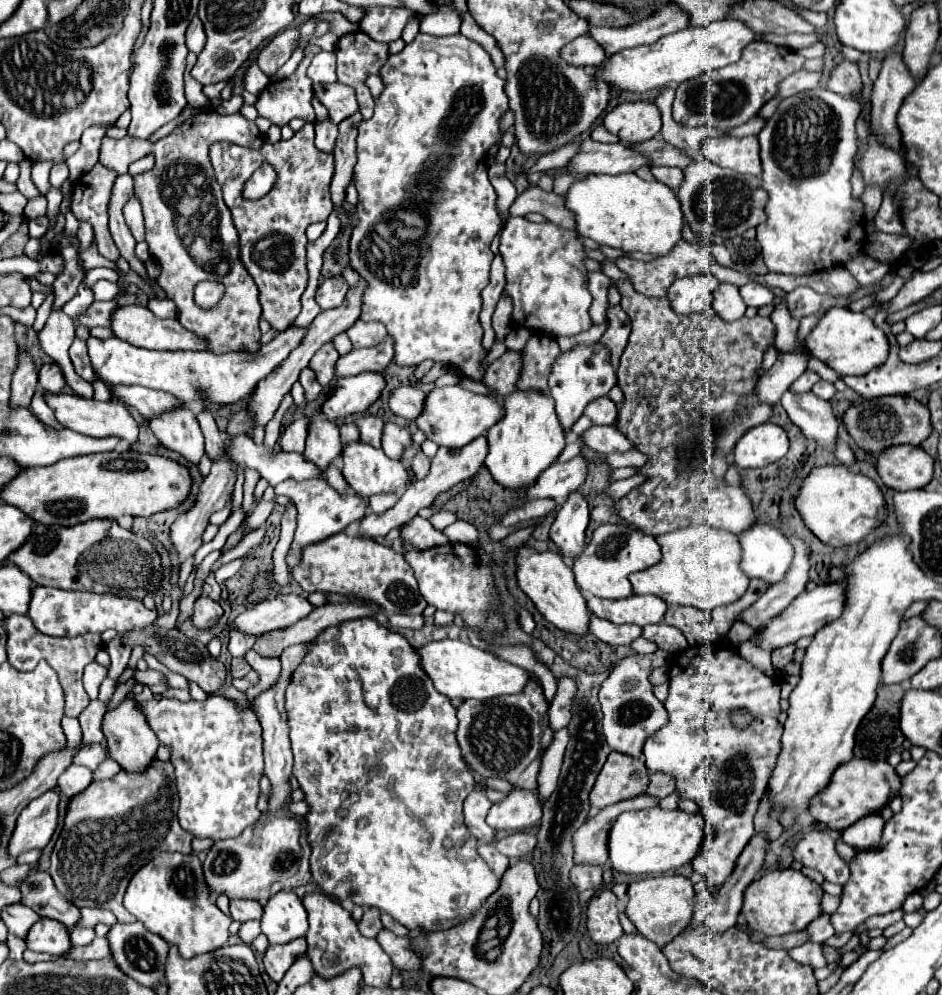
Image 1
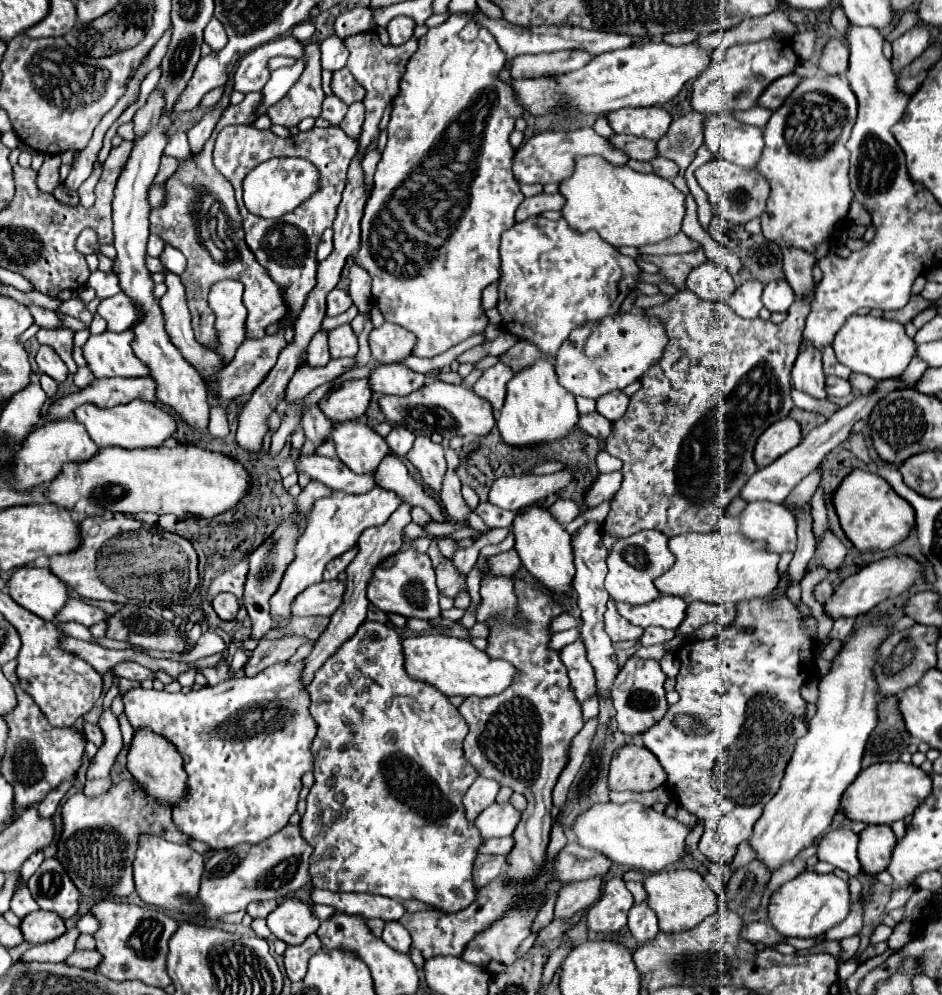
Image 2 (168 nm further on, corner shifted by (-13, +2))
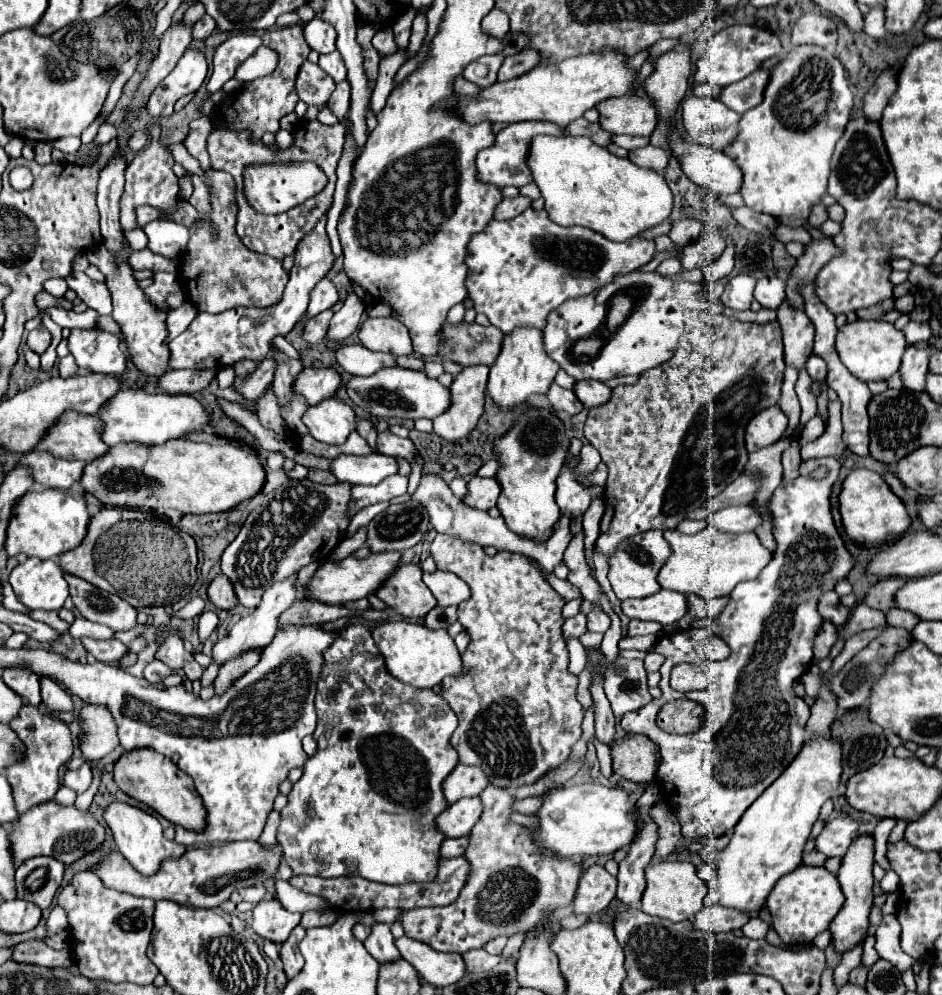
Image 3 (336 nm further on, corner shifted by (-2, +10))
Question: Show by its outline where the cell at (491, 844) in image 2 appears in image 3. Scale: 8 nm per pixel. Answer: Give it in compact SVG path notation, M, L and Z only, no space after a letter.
M445 838L441 844L441 858L453 858L453 856L461 856L467 848L469 838L457 838L457 840L449 840Z

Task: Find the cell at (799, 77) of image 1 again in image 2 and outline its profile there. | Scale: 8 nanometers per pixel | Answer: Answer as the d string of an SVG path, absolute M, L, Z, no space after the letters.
M788 74L788 76L782 76L780 80L772 82L760 96L760 106L770 108L770 110L780 108L780 104L784 104L784 100L792 94L792 88L796 88L796 84L800 84L800 80L802 78L798 74Z

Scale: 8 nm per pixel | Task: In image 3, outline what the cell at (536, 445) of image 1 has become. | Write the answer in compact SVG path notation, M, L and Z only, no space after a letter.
M515 328L509 332L509 336L503 336L501 352L491 366L487 390L491 398L501 408L511 408L515 404L523 404L527 396L531 394L545 394L559 370L559 364L555 360L549 360L549 354L543 348L543 332L537 332L537 328Z

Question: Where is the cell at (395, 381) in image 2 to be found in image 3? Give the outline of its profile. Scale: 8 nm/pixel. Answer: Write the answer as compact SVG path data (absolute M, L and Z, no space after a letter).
M341 344L335 350L335 358L353 376L371 376L385 366L395 366L393 354L371 352L363 344Z

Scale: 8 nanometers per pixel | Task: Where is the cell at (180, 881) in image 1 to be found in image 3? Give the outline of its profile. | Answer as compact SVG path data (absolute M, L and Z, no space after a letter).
M111 802L107 808L105 808L105 814L103 814L107 826L111 828L113 832L113 838L115 838L115 844L119 848L119 852L129 860L129 864L139 870L141 874L145 876L151 876L159 870L161 862L165 858L177 858L185 852L185 846L179 846L179 844L173 844L171 840L163 838L163 828L161 828L161 822L141 810L141 808L135 808L135 806L129 806L125 802Z

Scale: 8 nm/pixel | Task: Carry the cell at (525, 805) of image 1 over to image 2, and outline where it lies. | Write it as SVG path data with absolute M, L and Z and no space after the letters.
M492 804L488 806L478 818L476 826L484 838L494 838L494 836L510 836L516 826L522 820L522 812L516 810L512 804Z

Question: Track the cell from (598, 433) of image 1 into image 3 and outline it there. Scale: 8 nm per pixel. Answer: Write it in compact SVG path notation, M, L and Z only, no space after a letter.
M555 382L551 384L549 394L545 394L545 396L547 396L547 400L551 402L551 406L553 406L555 410L565 412L567 416L577 414L577 412L581 412L581 408L583 408L583 404L573 396L571 390L565 390L565 388L557 386Z

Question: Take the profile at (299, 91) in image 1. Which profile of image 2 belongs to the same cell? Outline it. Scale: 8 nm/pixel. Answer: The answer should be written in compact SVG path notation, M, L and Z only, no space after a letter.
M304 44L306 68L300 80L288 90L288 94L268 108L268 116L272 124L282 124L286 128L298 126L304 118L320 116L320 104L324 100L324 92L320 86L320 48L318 44Z

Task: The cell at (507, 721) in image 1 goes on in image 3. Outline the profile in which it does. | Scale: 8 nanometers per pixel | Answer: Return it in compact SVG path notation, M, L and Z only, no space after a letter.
M437 534L431 544L431 556L439 570L457 574L471 588L471 598L457 606L459 622L471 638L463 652L465 672L461 676L445 678L439 692L459 718L459 726L451 736L451 746L457 750L461 764L479 766L491 784L533 784L565 762L573 744L581 738L583 706L577 702L577 676L569 672L569 652L561 632L565 622L561 608L565 606L565 600L551 588L543 572L535 568L533 560L525 554L497 552L495 556L487 556L477 544Z

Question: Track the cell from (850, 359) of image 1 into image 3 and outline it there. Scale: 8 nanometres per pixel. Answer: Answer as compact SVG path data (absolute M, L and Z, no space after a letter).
M857 320L853 324L845 324L837 332L837 354L841 362L847 366L847 370L863 380L887 380L891 374L895 374L901 366L901 356L907 348L907 340L901 330L897 330L889 322L879 320Z

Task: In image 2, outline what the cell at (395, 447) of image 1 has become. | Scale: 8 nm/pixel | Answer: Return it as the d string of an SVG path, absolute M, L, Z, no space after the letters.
M416 436L406 458L418 468L424 482L432 486L436 492L440 492L440 484L446 472L444 448L440 444L434 444L428 436Z

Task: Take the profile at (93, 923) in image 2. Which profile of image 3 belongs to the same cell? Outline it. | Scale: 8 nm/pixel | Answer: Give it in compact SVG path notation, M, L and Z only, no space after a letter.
M55 906L47 918L47 934L67 934L69 924L67 924L67 914L61 906Z

